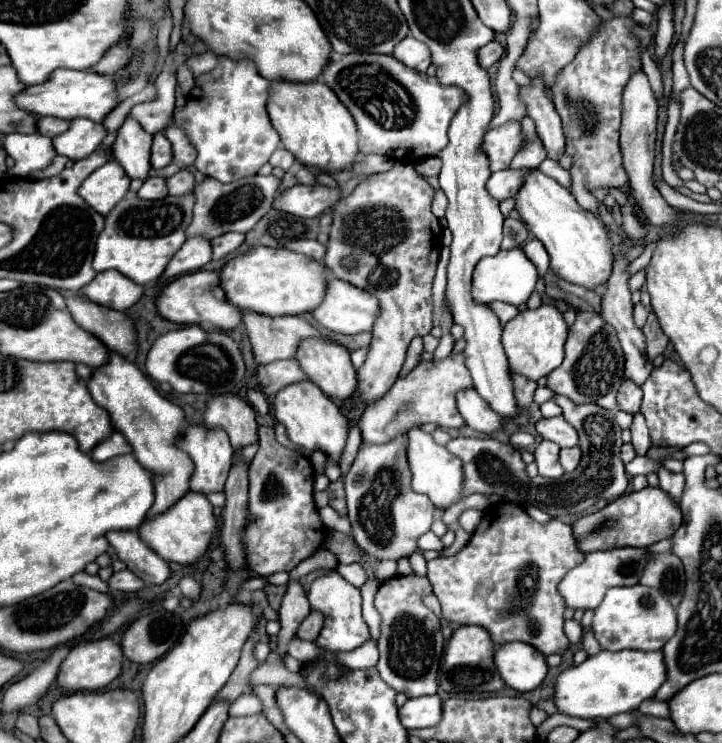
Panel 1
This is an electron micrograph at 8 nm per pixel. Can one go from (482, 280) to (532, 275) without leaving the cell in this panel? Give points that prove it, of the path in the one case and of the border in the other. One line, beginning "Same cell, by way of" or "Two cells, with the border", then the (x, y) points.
Same cell, by way of (507, 271)

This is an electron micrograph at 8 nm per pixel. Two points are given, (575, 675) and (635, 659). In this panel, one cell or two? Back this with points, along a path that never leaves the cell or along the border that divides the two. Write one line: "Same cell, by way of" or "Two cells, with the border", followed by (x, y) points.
Same cell, by way of (607, 666)

